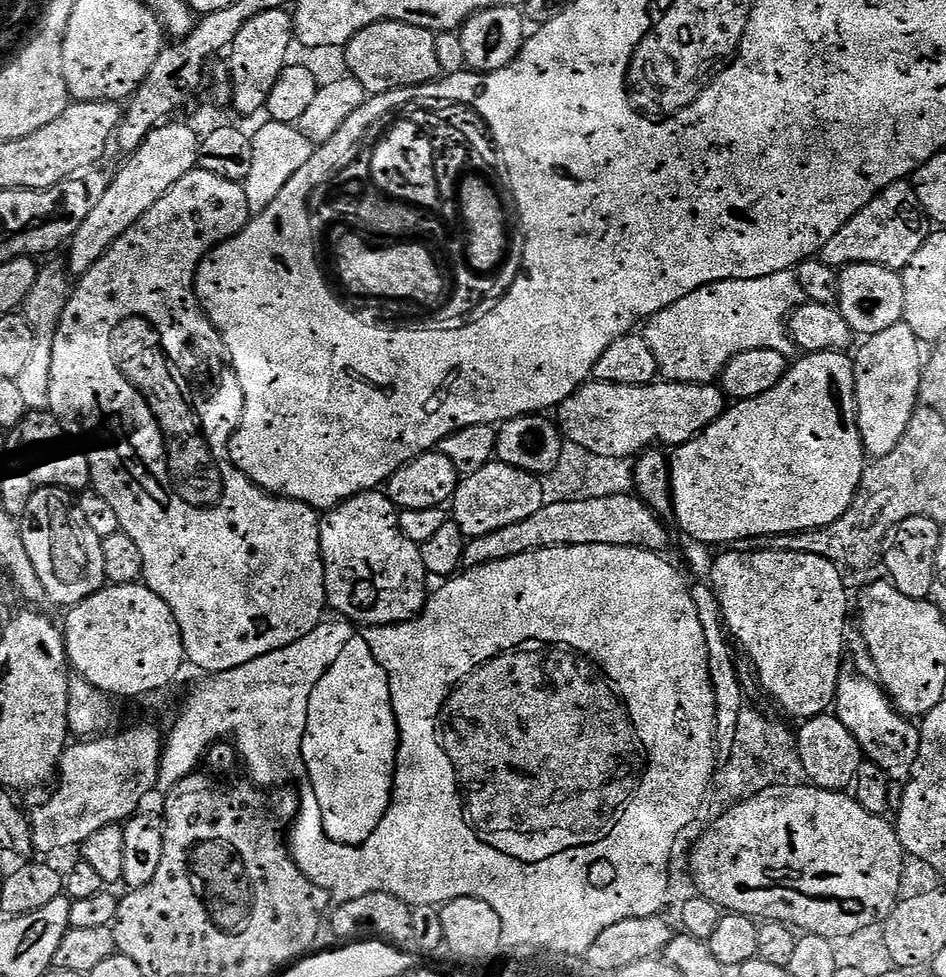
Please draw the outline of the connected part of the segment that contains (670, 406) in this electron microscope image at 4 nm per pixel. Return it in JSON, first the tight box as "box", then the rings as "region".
{"box":[558,382,726,459],"region":[[[589,382],[583,384],[574,395],[566,398],[566,402],[560,405],[558,409],[558,427],[569,441],[580,443],[594,454],[602,455],[604,458],[630,459],[639,457],[641,454],[649,451],[653,446],[662,446],[658,444],[672,444],[671,446],[679,446],[690,442],[702,430],[706,430],[706,426],[714,423],[726,407],[726,397],[715,383],[711,384],[677,384],[675,382],[653,382],[651,384],[639,384],[638,386],[630,386],[629,384],[605,384],[603,382]]]}

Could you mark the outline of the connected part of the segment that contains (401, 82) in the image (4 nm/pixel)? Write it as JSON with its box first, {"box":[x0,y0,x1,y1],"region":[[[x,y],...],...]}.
{"box":[345,20,442,96],"region":[[[379,20],[374,26],[366,26],[366,30],[358,30],[346,46],[345,56],[350,75],[373,96],[395,88],[428,84],[442,75],[436,33],[397,20]]]}

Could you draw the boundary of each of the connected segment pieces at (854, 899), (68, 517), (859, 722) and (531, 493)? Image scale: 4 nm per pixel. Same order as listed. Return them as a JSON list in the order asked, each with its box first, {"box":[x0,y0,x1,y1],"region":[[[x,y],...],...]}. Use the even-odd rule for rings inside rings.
[{"box":[692,783,906,942],"region":[[[803,783],[774,786],[754,794],[749,800],[743,800],[727,810],[721,811],[720,817],[705,830],[704,837],[697,842],[696,849],[692,852],[692,880],[696,883],[695,891],[710,902],[717,904],[725,913],[751,916],[760,922],[787,924],[793,930],[799,930],[810,936],[821,936],[835,942],[850,934],[858,934],[858,930],[877,927],[892,913],[893,908],[901,899],[900,879],[906,853],[900,844],[895,827],[885,817],[870,814],[870,810],[866,810],[856,801],[855,795],[844,790],[831,792],[815,786],[804,787]]]},{"box":[20,487,105,606],"region":[[[37,487],[30,498],[30,506],[26,506],[26,514],[20,520],[20,533],[22,542],[26,542],[26,551],[30,553],[30,562],[34,562],[34,570],[38,570],[38,578],[42,578],[42,586],[51,603],[63,606],[80,604],[105,587],[102,537],[94,534],[94,529],[82,515],[77,497],[68,489]]]},{"box":[834,670,920,786],"region":[[[848,670],[841,671],[837,682],[834,714],[854,734],[861,753],[873,760],[887,774],[893,785],[903,786],[912,776],[914,762],[918,758],[920,734],[917,725],[909,717],[903,716],[888,698],[887,692],[875,679],[855,676]]]},{"box":[450,462,545,538],"region":[[[493,462],[461,479],[456,495],[450,501],[450,516],[464,531],[465,537],[471,538],[502,530],[502,526],[511,526],[513,522],[522,522],[522,518],[538,514],[545,502],[544,485],[539,475]]]}]

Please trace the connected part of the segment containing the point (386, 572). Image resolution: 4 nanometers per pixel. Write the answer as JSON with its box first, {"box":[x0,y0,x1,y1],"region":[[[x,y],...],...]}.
{"box":[320,491,430,628],"region":[[[383,491],[363,492],[342,502],[320,525],[327,607],[343,619],[369,628],[415,620],[430,599],[430,577],[420,550],[421,545],[400,529],[400,512]]]}

